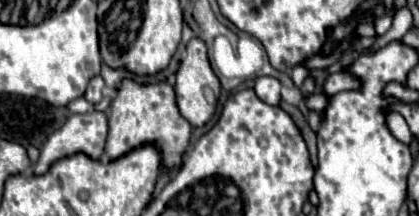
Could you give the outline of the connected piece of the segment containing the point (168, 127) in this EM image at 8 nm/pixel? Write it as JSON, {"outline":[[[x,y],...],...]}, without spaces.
{"outline":[[[123,78],[117,94],[109,106],[109,136],[105,152],[111,160],[121,158],[129,150],[153,142],[163,154],[163,166],[181,164],[183,152],[189,146],[191,124],[181,116],[175,104],[175,90],[167,82],[155,84],[139,84],[131,78]]]}

